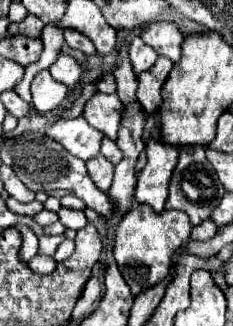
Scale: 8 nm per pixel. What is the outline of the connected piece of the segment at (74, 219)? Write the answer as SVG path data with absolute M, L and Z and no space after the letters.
M60 208L60 210L58 210L58 216L60 216L60 222L62 222L66 228L72 228L72 230L80 230L80 228L84 228L84 226L88 224L84 212L80 212L80 210Z

